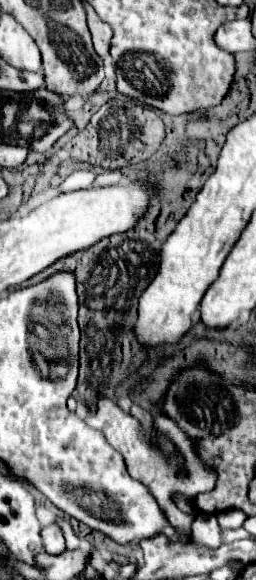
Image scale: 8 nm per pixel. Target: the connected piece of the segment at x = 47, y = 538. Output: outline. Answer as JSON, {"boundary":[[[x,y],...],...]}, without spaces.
{"boundary":[[[52,522],[46,528],[42,528],[42,540],[44,540],[44,550],[48,554],[60,554],[64,552],[64,536],[62,536],[62,528]]]}

